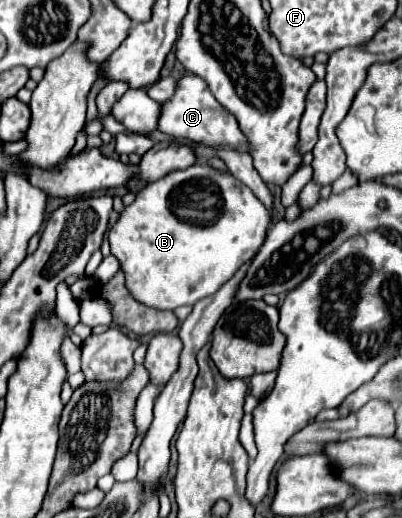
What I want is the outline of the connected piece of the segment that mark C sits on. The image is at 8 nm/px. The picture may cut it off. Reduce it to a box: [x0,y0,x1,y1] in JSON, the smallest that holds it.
[158,75,250,153]

